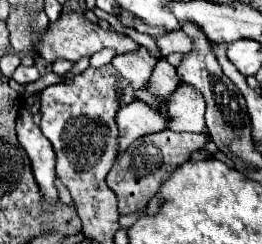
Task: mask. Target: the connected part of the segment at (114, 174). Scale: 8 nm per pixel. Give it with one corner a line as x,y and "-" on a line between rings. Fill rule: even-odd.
170,129
140,137
126,149
110,169
106,183
118,197
118,211
120,215
130,215
134,211
140,211
146,207
146,203
158,193
160,185
166,181
166,177
172,173
172,169
178,169
194,151
204,149
208,137
204,133
174,133

